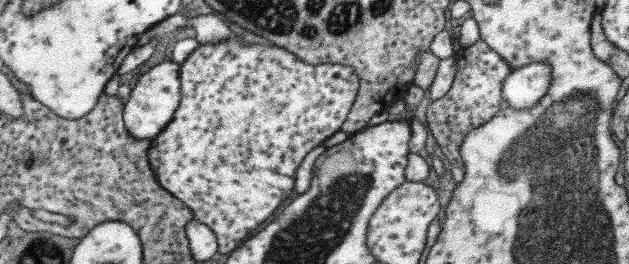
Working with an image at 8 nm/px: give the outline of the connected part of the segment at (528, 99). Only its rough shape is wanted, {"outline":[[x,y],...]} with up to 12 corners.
{"outline":[[546,62],[514,68],[504,100],[530,110],[551,87]]}

